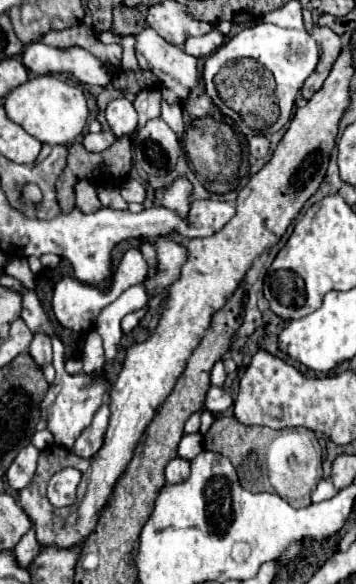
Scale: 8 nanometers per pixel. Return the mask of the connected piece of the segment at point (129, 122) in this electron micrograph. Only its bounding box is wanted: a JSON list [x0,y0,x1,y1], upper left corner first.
[105,97,137,137]

